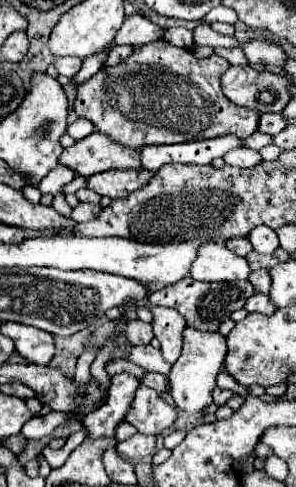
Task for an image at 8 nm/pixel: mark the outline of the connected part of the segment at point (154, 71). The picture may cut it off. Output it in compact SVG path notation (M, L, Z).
M164 39L150 45L138 47L128 61L102 67L86 83L78 85L78 97L74 101L76 115L90 119L100 133L130 149L186 143L226 133L246 139L256 131L260 115L236 107L222 95L220 77L230 67L226 59L218 55L198 59L188 49L174 47Z

